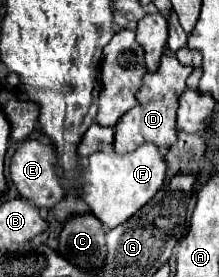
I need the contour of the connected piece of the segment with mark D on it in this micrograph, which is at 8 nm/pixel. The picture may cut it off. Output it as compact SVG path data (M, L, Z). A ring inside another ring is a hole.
M169 49L165 51L165 55L161 55L157 71L155 73L147 71L141 81L141 87L137 91L137 105L131 111L127 111L115 125L115 151L131 153L143 141L157 141L161 149L169 149L177 141L175 129L177 103L181 93L185 91L185 79L191 75L191 71L193 67L179 63L175 53L171 53Z

